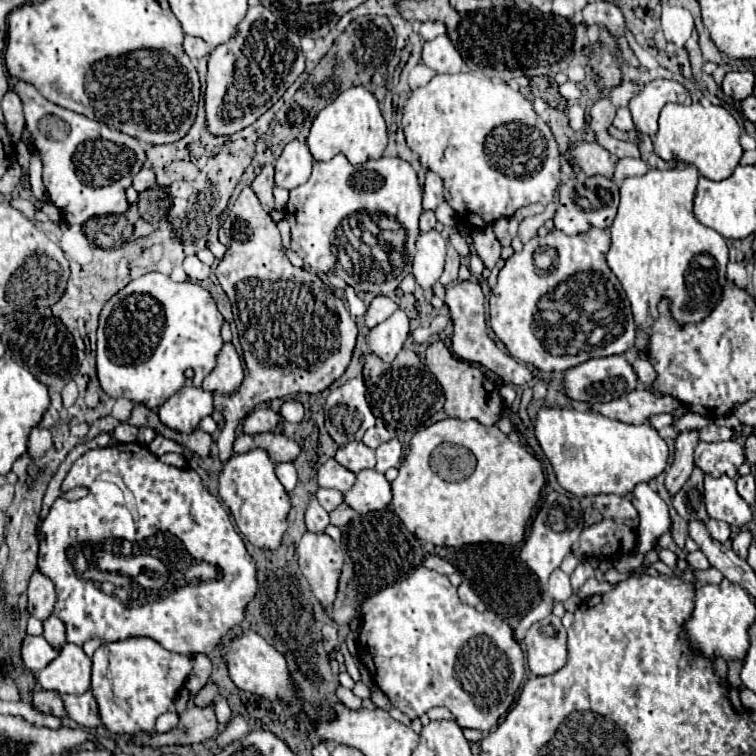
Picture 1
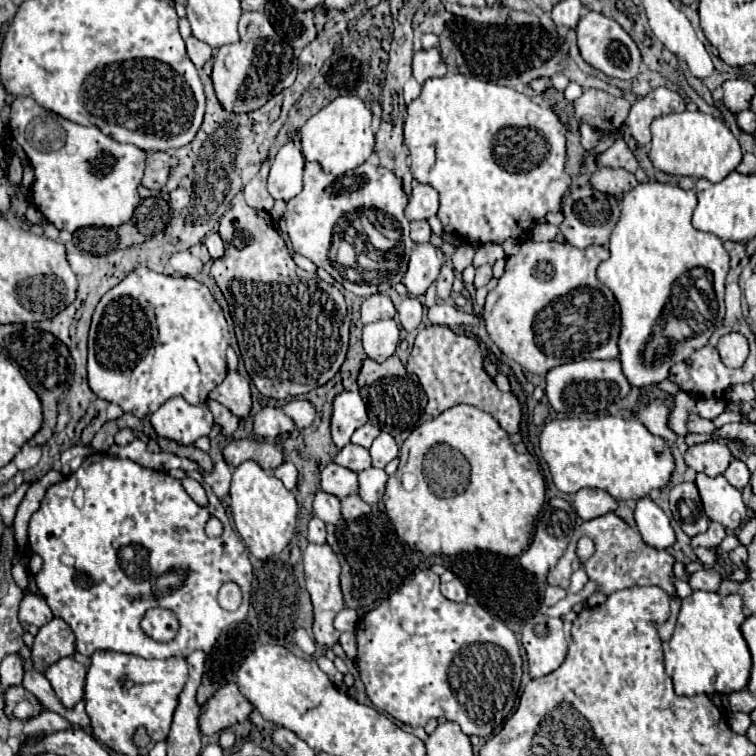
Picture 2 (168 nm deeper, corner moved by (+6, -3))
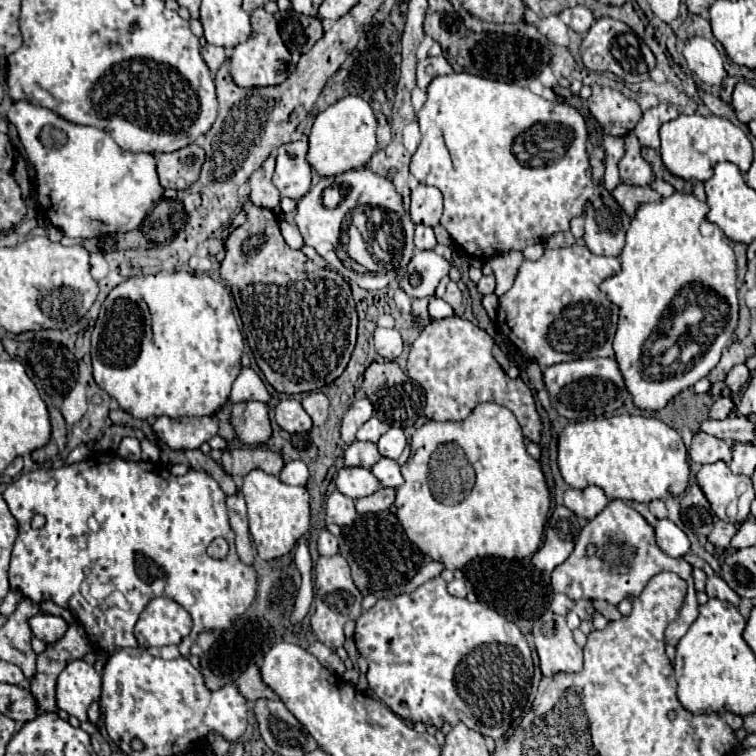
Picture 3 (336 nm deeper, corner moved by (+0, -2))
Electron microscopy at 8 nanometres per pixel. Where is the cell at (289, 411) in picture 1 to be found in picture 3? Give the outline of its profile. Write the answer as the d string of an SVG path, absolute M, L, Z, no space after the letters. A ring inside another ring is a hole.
M324 393L304 395L300 403L302 403L304 411L310 415L310 419L312 419L312 423L316 427L326 423L326 417L328 417L328 397Z

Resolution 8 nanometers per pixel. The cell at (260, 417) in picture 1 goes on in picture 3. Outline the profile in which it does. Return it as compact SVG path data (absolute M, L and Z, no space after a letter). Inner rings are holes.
M282 399L276 409L276 423L288 433L308 433L312 427L310 417L296 399Z

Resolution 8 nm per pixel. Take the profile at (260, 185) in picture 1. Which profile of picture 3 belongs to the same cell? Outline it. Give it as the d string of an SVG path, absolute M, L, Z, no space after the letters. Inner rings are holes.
M268 157L258 171L252 173L250 177L250 199L252 203L266 207L266 209L276 209L280 205L280 193L272 185L272 173L274 173L274 159Z

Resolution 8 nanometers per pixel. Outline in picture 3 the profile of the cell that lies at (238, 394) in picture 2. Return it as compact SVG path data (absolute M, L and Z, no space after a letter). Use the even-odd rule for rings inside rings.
M242 401L232 405L232 425L238 439L246 445L264 443L270 439L268 407L262 401Z

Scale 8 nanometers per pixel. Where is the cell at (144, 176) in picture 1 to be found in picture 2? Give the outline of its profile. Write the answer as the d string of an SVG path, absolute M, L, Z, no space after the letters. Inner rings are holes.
M156 152L146 158L146 172L142 178L142 186L160 192L160 188L166 186L172 166L176 166L176 156L168 152Z

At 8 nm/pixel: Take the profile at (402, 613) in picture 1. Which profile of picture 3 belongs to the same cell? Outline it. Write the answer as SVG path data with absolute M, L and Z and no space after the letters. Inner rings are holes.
M438 575L428 579L426 583L422 583L418 589L414 589L412 593L406 595L398 595L396 599L380 599L372 609L364 611L356 623L356 647L358 651L364 655L364 659L368 661L368 685L372 689L372 693L382 699L396 715L400 715L402 719L416 723L422 721L424 725L434 725L436 729L442 727L444 721L448 721L450 725L456 725L458 721L462 721L468 729L474 729L478 733L482 733L484 737L492 737L492 739L500 739L508 733L510 727L514 727L514 717L520 715L522 717L522 709L526 705L526 687L532 687L532 675L534 675L534 665L532 665L532 653L530 647L522 635L522 631L508 621L506 617L498 615L494 609L482 605L482 603L470 603L468 599L460 599L460 597L452 597L446 591L446 581Z

